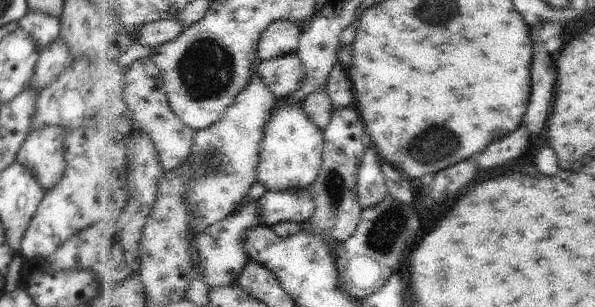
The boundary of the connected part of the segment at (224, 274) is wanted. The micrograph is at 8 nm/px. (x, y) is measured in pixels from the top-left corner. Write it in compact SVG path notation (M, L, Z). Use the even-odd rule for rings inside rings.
M250 202L246 206L246 210L227 216L224 220L212 225L208 230L204 230L202 234L197 235L193 247L196 250L200 250L200 256L202 256L202 264L200 266L204 268L204 280L210 284L212 289L220 288L220 286L232 286L238 283L240 276L242 276L251 261L244 242L247 241L248 234L252 228L260 225L262 225L260 204L258 202Z

